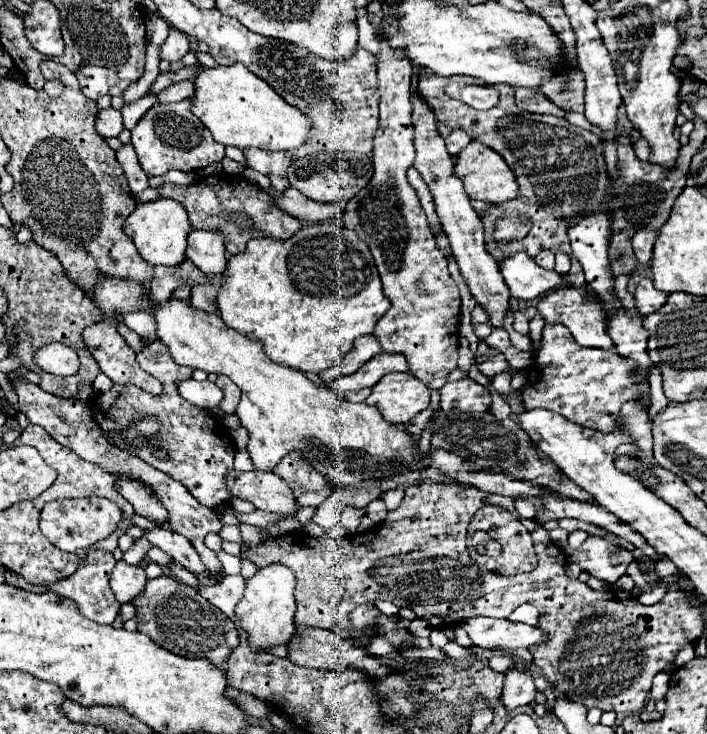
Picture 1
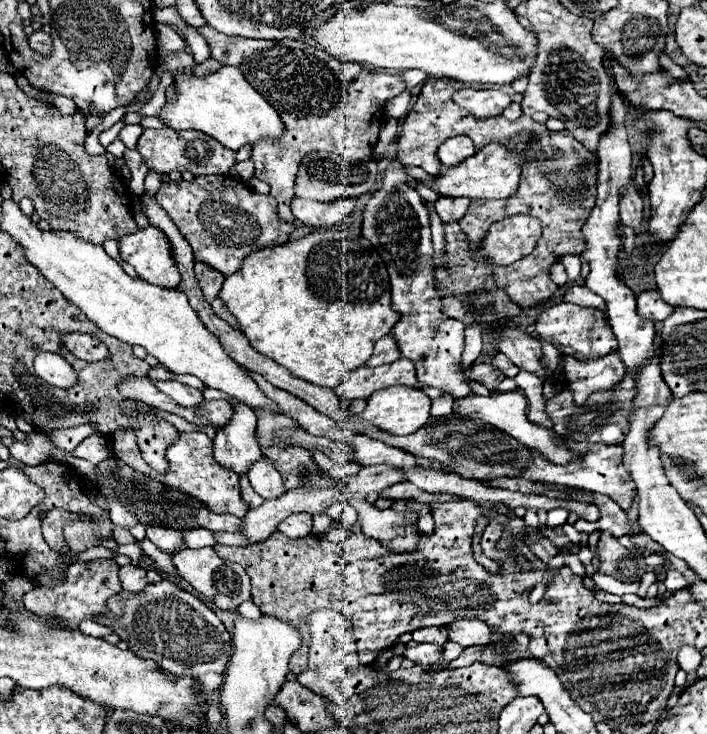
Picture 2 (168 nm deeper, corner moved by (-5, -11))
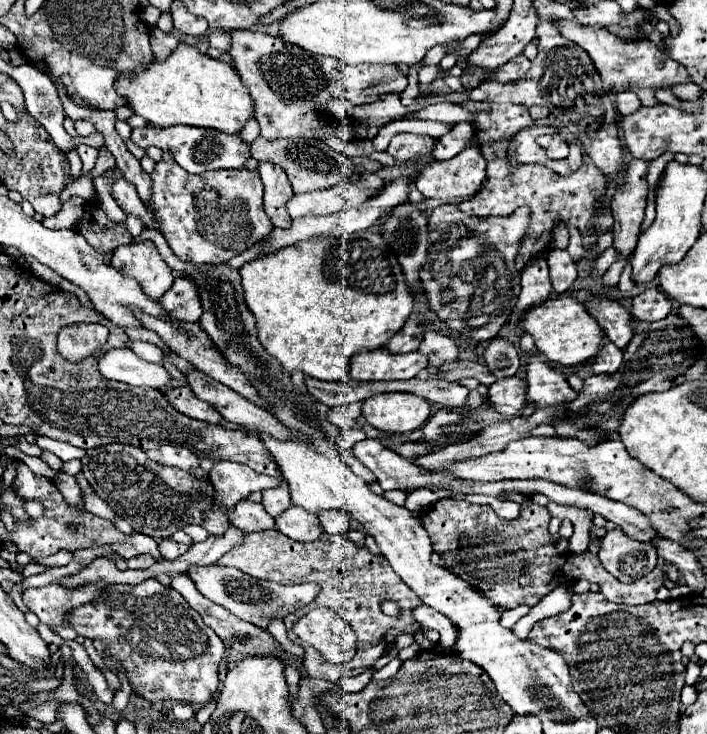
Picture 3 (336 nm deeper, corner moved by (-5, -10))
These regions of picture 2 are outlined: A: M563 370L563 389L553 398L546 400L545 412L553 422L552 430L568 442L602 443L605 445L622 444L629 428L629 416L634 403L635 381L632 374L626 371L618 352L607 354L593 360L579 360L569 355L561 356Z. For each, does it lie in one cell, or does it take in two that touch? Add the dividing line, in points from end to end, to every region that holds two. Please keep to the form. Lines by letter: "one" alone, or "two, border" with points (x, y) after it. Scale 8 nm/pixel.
A: two, border (626, 371), (614, 387), (595, 391), (582, 404), (575, 404), (570, 392), (563, 388)

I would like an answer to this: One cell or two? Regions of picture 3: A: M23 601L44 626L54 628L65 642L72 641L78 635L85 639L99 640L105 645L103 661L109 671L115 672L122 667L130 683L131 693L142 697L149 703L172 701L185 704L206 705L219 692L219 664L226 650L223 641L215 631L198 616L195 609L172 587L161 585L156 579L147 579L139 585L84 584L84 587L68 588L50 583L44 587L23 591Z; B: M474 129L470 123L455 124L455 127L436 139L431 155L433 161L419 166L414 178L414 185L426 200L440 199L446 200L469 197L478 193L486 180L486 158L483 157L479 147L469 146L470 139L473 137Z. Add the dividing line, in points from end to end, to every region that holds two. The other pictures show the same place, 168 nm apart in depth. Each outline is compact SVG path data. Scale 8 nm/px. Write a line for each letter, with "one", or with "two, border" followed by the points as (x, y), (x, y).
A: two, border (103, 585), (97, 597), (91, 602), (76, 606), (66, 616), (65, 621), (77, 635)
B: two, border (468, 146), (447, 160), (434, 160)

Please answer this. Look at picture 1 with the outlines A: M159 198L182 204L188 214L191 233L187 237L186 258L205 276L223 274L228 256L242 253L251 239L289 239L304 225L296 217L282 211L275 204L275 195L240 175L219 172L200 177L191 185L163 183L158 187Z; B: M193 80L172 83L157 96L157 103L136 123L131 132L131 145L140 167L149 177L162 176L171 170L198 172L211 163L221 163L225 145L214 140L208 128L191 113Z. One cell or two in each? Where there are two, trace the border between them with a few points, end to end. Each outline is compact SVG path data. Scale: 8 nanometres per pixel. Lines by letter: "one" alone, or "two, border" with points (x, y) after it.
A: two, border (191, 231), (194, 229), (215, 231), (222, 238), (223, 246), (228, 255)
B: two, border (190, 98), (183, 98), (169, 103), (157, 102)

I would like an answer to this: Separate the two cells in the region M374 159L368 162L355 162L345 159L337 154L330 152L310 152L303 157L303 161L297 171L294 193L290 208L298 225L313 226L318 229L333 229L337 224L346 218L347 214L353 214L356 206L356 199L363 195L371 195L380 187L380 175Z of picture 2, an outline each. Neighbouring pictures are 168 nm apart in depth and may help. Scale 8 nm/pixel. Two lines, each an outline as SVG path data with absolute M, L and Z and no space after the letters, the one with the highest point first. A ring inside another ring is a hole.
M330 152L307 153L297 171L294 184L295 197L316 202L329 202L344 197L357 199L365 194L371 195L380 187L377 166L374 159L368 162L355 162Z
M294 197L290 208L298 225L333 229L343 218L346 218L347 214L353 214L355 206L356 199L353 197L344 197L329 202L316 202Z

